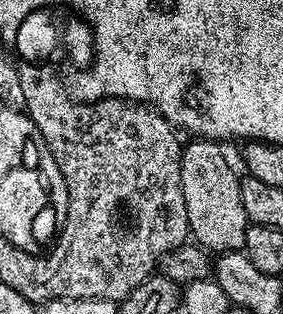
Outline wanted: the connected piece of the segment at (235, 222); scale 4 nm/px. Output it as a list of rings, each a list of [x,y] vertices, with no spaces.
[[[196,138],[183,147],[181,157],[181,193],[185,193],[185,213],[187,226],[194,242],[211,253],[224,251],[243,251],[247,236],[247,214],[241,203],[241,175],[231,168],[227,155],[223,152],[224,144],[213,139]]]

